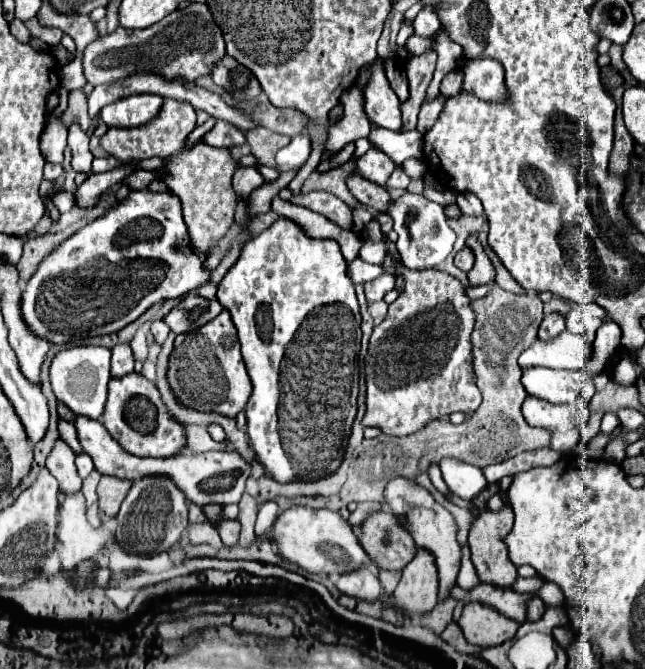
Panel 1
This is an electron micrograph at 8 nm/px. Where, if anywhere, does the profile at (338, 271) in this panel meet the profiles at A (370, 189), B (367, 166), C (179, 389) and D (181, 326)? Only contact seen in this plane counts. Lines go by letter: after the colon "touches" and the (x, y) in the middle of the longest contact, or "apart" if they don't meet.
A: apart
B: apart
C: touches (241, 355)
D: touches (220, 303)

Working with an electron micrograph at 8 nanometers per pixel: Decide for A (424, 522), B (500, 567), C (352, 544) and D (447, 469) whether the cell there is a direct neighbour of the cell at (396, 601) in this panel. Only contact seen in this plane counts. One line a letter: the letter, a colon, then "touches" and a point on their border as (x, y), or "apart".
A: touches (435, 567)
B: apart
C: apart
D: apart

